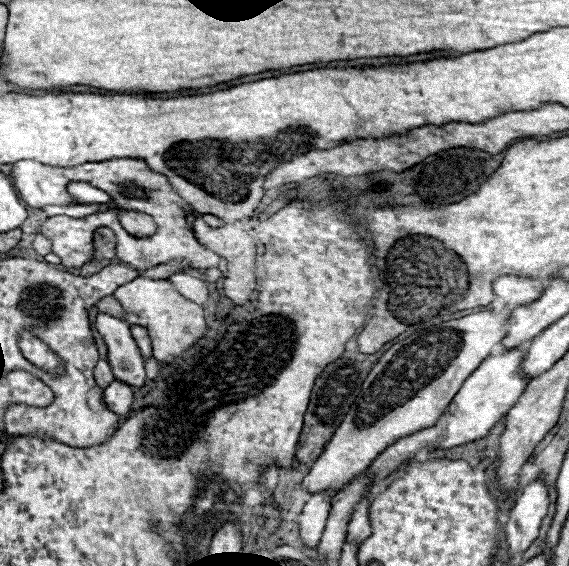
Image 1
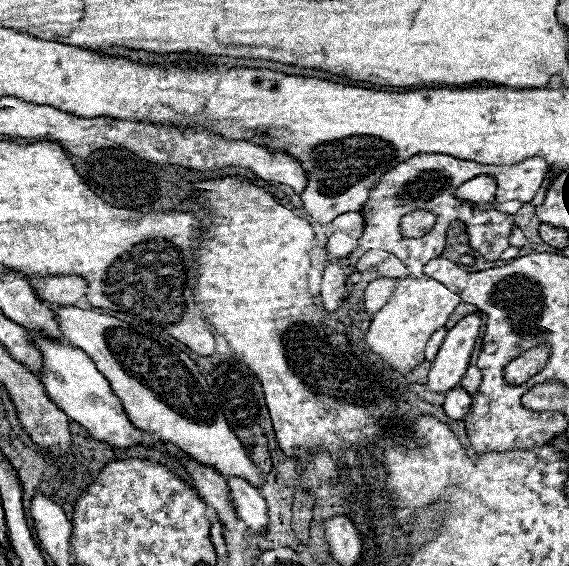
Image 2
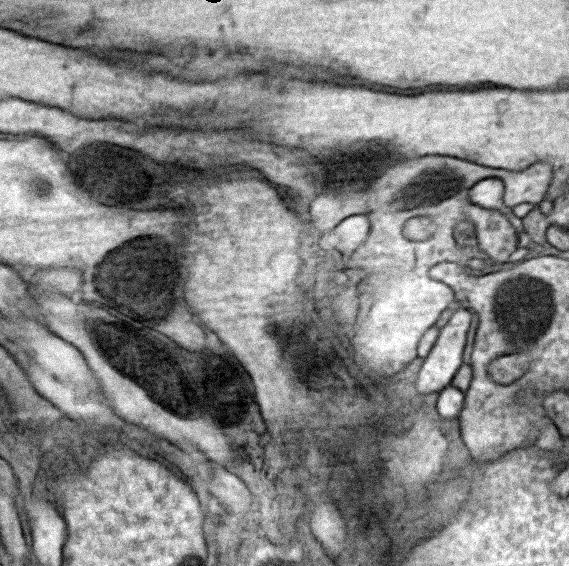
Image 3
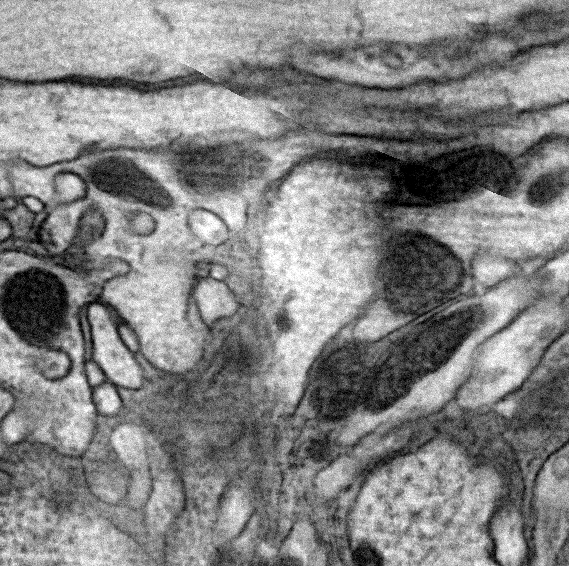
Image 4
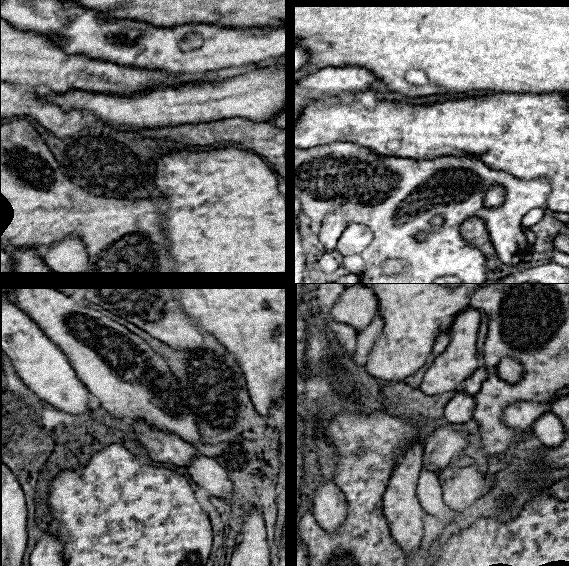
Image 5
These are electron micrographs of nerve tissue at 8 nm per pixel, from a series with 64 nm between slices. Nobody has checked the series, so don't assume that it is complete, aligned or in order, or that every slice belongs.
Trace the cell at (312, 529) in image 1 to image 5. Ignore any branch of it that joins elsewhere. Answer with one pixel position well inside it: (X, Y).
(207, 473)

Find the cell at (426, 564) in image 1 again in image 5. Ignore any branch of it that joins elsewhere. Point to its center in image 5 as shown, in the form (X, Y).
(136, 544)

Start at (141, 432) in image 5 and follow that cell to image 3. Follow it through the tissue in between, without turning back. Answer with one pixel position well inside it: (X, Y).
(194, 465)

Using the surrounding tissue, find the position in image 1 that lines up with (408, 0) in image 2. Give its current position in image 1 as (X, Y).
(152, 3)

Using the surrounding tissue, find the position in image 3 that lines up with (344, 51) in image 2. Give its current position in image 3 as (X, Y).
(352, 54)

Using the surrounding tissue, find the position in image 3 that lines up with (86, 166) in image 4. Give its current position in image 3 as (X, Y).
(470, 171)

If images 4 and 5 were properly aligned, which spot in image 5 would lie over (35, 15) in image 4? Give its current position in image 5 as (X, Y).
(531, 27)

